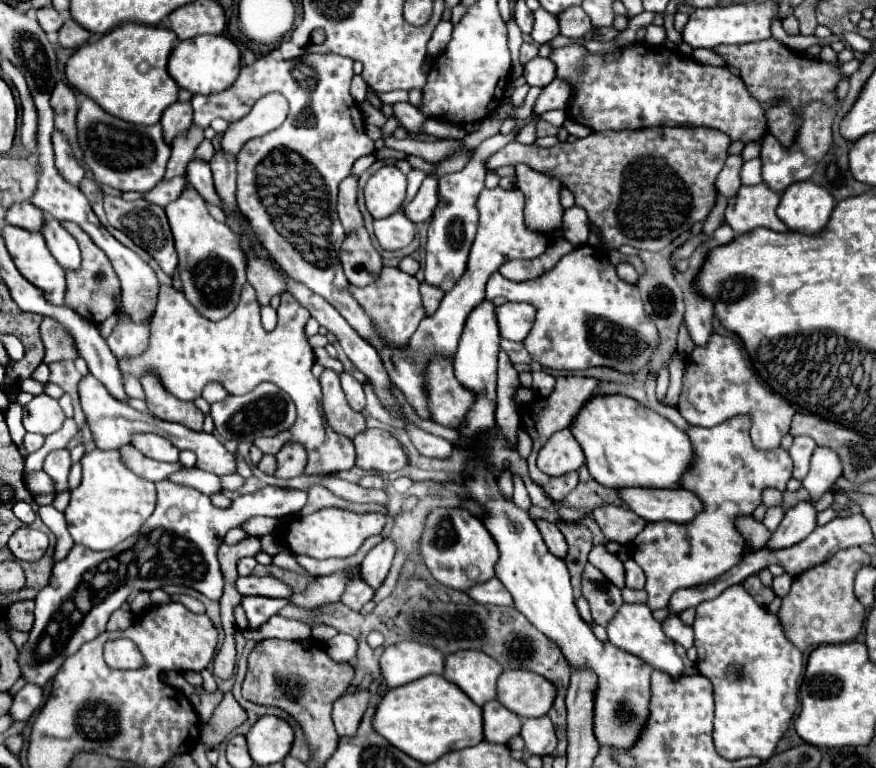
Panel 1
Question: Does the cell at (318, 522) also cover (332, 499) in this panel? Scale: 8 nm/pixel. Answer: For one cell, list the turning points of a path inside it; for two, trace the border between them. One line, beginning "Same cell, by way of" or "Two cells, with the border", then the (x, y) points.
Two cells, with the border (298, 517), (304, 517), (313, 514), (314, 512), (317, 512), (318, 510), (323, 510), (327, 507), (338, 507), (355, 513), (380, 513), (385, 516)

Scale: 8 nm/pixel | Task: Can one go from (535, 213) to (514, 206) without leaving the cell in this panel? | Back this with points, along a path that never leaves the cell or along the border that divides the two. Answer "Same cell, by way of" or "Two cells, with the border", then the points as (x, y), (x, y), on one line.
Two cells, with the border (517, 186), (524, 193), (525, 196), (524, 218), (526, 226), (530, 230), (532, 230), (532, 232), (539, 233), (539, 235), (544, 235), (551, 239)

